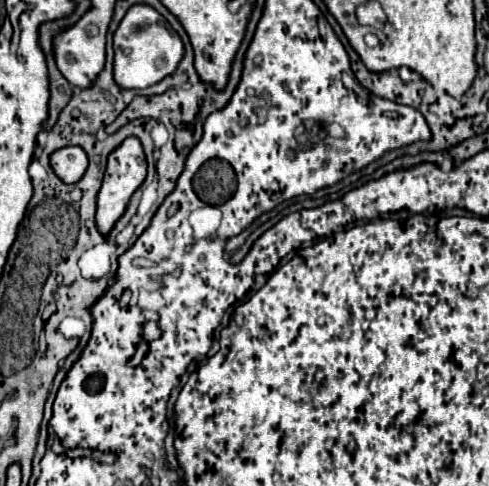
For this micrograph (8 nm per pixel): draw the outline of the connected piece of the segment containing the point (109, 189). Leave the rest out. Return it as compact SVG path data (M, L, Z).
M127 137L117 149L113 149L107 157L107 169L103 175L103 183L99 189L99 207L97 207L97 227L101 233L109 233L115 221L123 215L125 205L133 191L143 183L147 173L147 163L145 163L145 153L137 137Z

